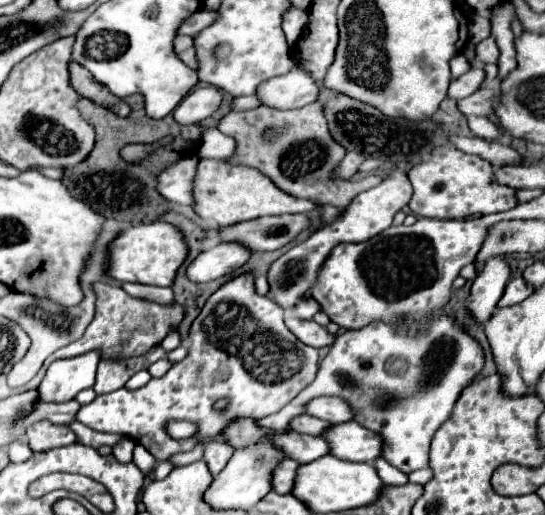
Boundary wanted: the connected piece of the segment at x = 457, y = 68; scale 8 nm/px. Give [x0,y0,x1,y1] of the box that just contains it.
[450,54,470,80]

